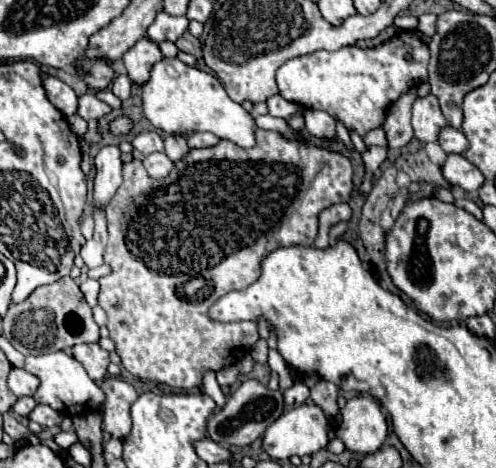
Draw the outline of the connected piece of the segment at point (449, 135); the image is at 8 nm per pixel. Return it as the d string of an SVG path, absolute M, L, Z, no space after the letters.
M445 125L445 129L441 129L439 145L445 153L463 153L469 147L465 135L459 129L453 129L451 125Z

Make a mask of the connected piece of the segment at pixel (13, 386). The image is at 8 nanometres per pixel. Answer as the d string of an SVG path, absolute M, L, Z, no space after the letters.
M13 367L13 369L11 369L11 373L9 373L9 389L11 389L17 397L33 395L37 387L39 387L39 379L37 379L35 375L31 375L29 371L19 369L19 367Z

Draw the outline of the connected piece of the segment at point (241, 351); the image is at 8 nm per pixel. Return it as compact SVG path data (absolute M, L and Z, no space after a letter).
M255 129L255 145L251 149L243 149L239 145L233 145L231 141L221 139L217 145L207 149L191 149L181 161L175 163L173 171L163 179L153 179L147 175L141 161L133 159L131 163L123 165L123 183L105 207L107 211L107 229L109 229L109 243L105 249L105 263L111 267L111 273L107 277L99 279L101 291L99 291L99 305L107 313L107 329L111 339L115 341L115 351L119 353L123 367L133 373L139 379L147 379L153 383L163 383L169 387L179 389L195 389L201 387L203 375L207 371L219 371L225 365L233 365L239 359L243 359L251 347L259 339L257 323L255 321L237 321L237 323L221 323L213 321L209 317L209 307L223 295L237 291L245 285L251 285L261 275L261 261L273 253L273 249L285 247L285 245L305 245L313 247L313 241L317 237L317 225L319 215L323 209L329 209L335 203L345 203L351 197L353 189L353 167L349 159L343 153L331 151L327 147L317 147L305 139L287 139L285 135L277 131L265 131Z

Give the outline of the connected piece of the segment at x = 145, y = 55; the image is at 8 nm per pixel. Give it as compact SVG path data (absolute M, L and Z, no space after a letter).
M141 37L141 41L137 41L137 45L133 45L133 49L129 49L123 57L127 75L131 77L131 81L139 85L147 83L151 67L161 59L163 59L161 49L157 47L155 41L149 41L149 37Z

